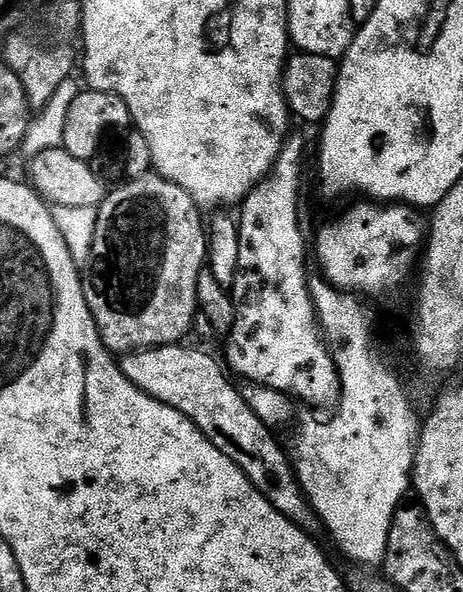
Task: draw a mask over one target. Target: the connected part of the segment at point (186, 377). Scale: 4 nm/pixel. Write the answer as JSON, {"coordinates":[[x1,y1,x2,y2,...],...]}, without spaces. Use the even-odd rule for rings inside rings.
{"coordinates":[[180,342,128,353,124,357,126,360,120,361,121,372,151,398,182,412,220,452,227,454,227,458,243,470,243,474,247,474,279,514,306,530,317,528,318,517,301,490,290,457,285,457,284,450,273,437,276,435,256,417,242,390,232,384,234,381,227,375,222,361,197,348,184,346]]}

